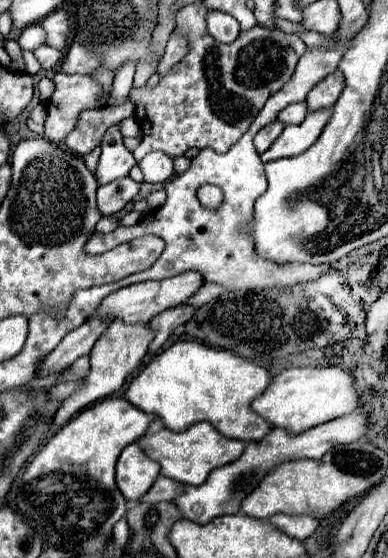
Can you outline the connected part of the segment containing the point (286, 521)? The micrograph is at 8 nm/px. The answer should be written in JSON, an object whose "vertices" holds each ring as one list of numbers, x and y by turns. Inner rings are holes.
{"vertices":[[274,515,268,521,274,527,278,527,282,533,286,533,298,541,304,541,306,537,310,537,320,525,320,519,316,519,312,515]]}

